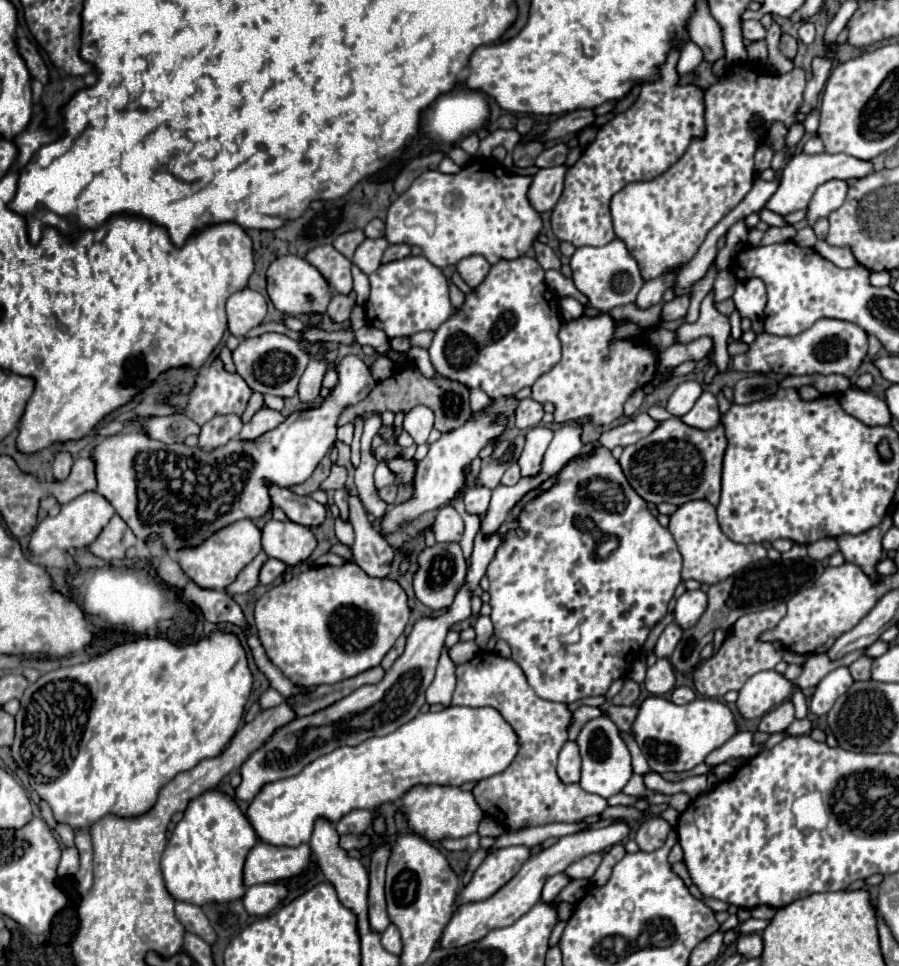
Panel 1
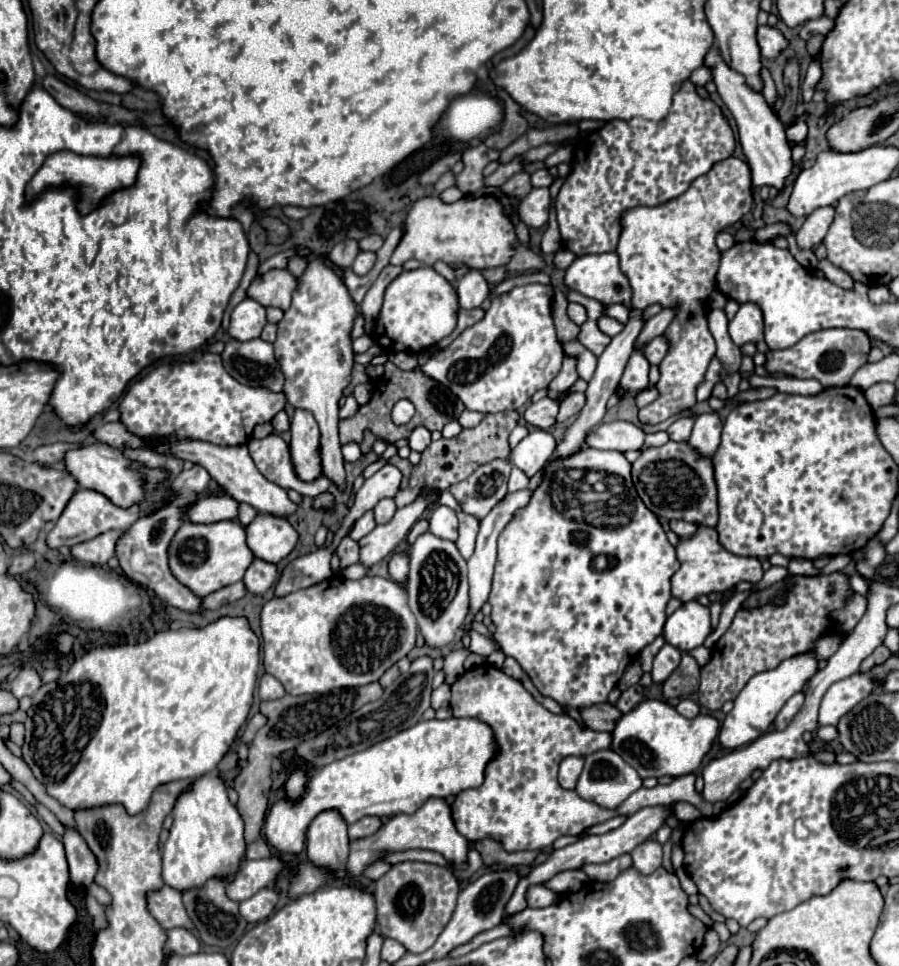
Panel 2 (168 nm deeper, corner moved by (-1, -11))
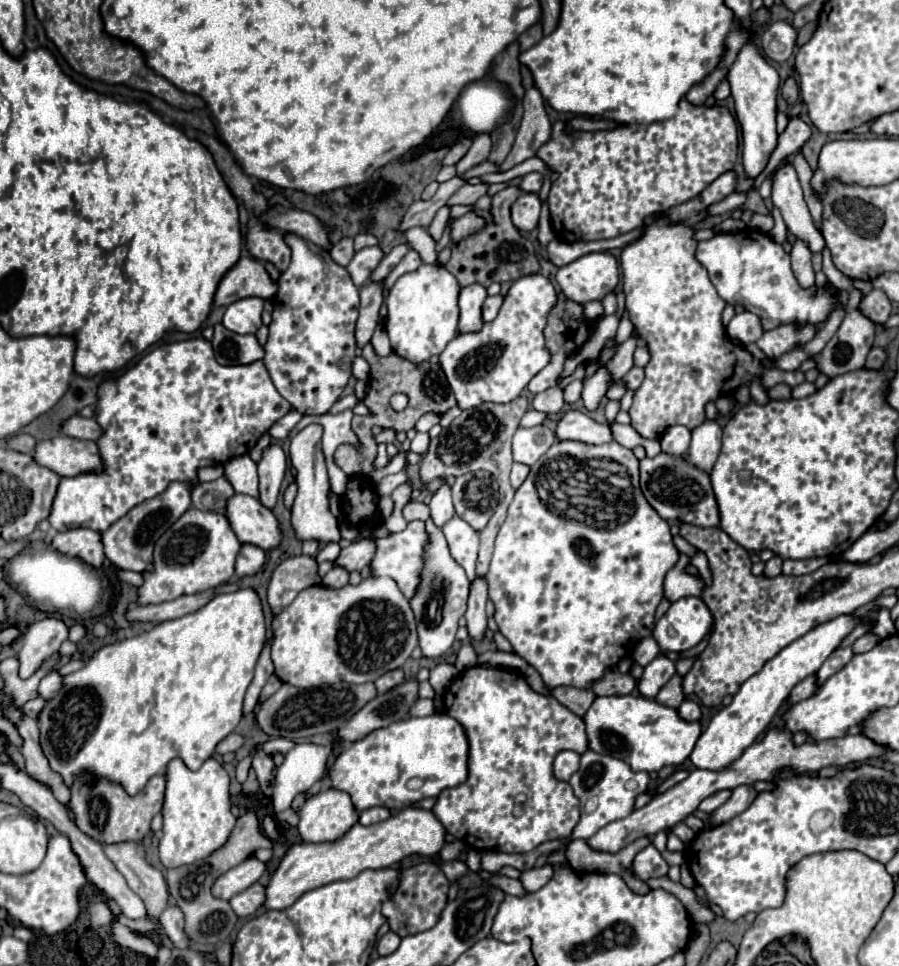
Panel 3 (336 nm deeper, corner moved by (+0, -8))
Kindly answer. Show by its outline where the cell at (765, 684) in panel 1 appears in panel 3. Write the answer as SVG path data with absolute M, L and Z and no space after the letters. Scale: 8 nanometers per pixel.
M840 614L840 616L836 616L836 618L832 618L832 620L824 622L824 624L818 624L808 634L804 634L802 638L798 638L796 642L786 646L770 662L766 662L766 666L758 674L754 674L752 678L748 678L742 684L738 694L734 694L732 704L722 708L710 720L708 728L702 732L702 736L698 738L698 742L696 742L696 746L694 746L692 754L690 754L690 762L694 764L694 768L724 770L734 760L738 760L742 756L744 748L754 744L758 740L758 736L768 728L770 720L774 718L774 714L778 712L782 702L788 698L790 690L800 680L804 680L806 676L818 672L818 668L824 664L824 660L842 644L842 640L860 622L862 620L856 618L854 614Z

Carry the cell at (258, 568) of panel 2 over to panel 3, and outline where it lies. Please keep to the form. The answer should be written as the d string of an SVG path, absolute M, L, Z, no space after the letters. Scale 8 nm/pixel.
M242 544L238 556L236 556L236 576L252 576L256 574L264 564L264 550L254 544Z

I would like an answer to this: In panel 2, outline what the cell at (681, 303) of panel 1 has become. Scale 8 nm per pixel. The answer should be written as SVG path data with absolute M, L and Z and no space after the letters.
M637 347L633 351L619 385L623 389L631 389L631 391L639 391L639 389L645 389L649 385L649 363L643 355L643 347Z

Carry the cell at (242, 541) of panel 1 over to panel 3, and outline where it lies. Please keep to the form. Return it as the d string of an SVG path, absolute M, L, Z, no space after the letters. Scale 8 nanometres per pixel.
M188 508L154 544L154 570L142 572L144 584L136 590L140 604L162 604L184 594L198 594L234 578L234 560L240 542L228 518L216 512Z

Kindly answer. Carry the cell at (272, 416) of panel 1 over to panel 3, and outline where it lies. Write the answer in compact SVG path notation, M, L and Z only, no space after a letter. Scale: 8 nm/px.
M268 446L262 454L262 460L258 462L258 478L260 478L260 502L266 508L274 508L280 484L286 474L286 454L280 446Z

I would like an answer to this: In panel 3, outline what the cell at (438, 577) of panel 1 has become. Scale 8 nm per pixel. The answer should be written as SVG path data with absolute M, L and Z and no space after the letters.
M430 518L426 520L426 528L430 534L430 542L428 542L426 554L424 554L422 582L418 586L416 596L410 600L410 606L412 606L416 622L418 622L418 642L420 642L422 656L438 658L438 656L444 656L450 650L450 646L454 644L458 620L466 612L470 582L464 576L464 570L452 560L452 556L448 552L448 544L446 544L440 528Z

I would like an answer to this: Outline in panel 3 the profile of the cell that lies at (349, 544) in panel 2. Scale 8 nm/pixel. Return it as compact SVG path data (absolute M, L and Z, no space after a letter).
M332 568L324 578L322 578L322 584L326 588L342 588L348 584L348 572L344 572L344 568Z

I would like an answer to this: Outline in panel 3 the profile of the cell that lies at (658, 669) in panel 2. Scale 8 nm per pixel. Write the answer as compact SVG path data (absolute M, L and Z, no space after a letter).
M664 654L656 656L646 668L644 668L644 674L642 678L638 680L636 688L640 692L640 696L644 698L654 698L660 688L674 676L674 662L670 662Z

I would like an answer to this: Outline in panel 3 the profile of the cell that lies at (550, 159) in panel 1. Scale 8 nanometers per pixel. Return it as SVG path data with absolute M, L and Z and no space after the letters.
M532 172L526 174L520 182L520 190L522 192L538 192L542 188L542 174L540 172Z

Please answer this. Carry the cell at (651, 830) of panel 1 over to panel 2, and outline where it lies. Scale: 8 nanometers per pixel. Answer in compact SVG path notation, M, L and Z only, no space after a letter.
M647 839L645 843L637 845L631 851L631 857L633 857L633 867L643 875L649 875L657 867L661 867L661 859L663 859L661 843L657 839Z

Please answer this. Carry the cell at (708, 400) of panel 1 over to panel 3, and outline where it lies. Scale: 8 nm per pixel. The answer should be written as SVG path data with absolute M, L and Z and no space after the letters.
M706 420L698 428L692 430L692 442L688 450L688 462L696 468L704 470L706 474L712 472L712 466L716 464L716 458L720 454L722 444L722 428L718 422Z

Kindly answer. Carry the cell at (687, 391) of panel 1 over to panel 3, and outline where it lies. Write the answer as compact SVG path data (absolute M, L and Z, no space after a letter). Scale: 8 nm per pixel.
M672 426L662 434L660 444L662 444L662 452L686 458L690 446L690 430L684 426Z

